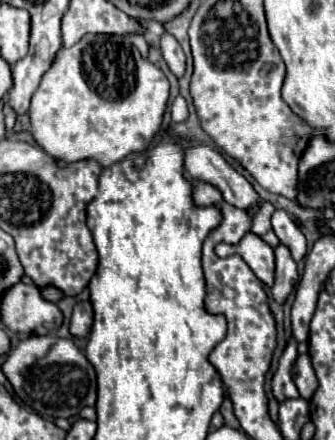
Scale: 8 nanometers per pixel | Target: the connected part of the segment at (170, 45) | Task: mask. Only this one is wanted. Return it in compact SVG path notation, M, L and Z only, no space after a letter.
M165 33L161 37L161 49L163 49L163 59L169 65L169 69L173 71L175 77L183 77L185 73L185 65L187 65L187 57L181 49L181 45L177 43L177 39L169 33Z

